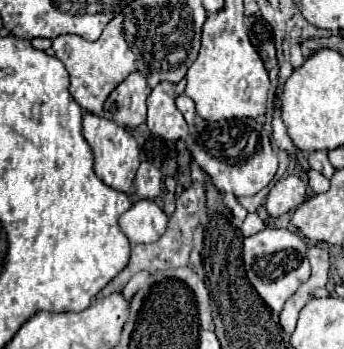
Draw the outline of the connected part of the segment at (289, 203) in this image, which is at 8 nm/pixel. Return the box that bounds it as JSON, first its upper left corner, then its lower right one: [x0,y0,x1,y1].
[266,175,306,217]

